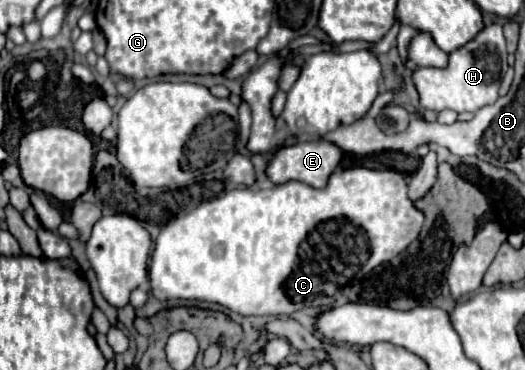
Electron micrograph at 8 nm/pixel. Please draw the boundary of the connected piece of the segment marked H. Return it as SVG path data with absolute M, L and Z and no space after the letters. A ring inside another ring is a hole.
M485 27L471 43L467 43L463 49L453 51L449 55L449 67L447 69L417 69L411 77L417 85L421 107L431 111L451 109L451 111L469 111L475 113L485 105L491 105L497 101L497 91L501 77L507 71L507 49L505 49L505 37L501 27Z

